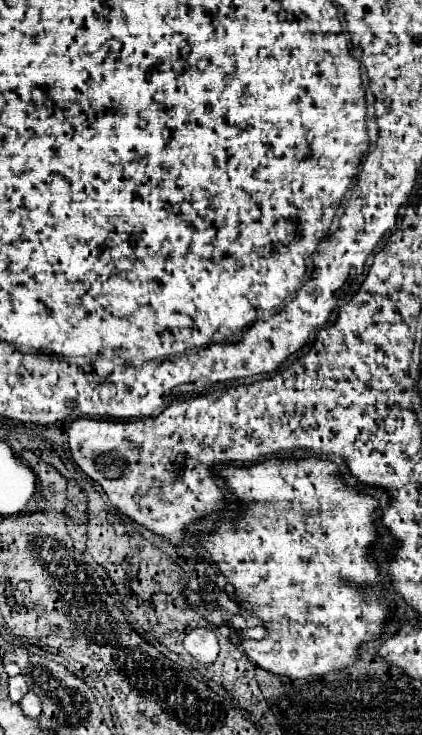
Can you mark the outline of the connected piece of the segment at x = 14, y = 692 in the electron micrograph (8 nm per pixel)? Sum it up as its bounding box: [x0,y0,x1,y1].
[9,675,29,703]

